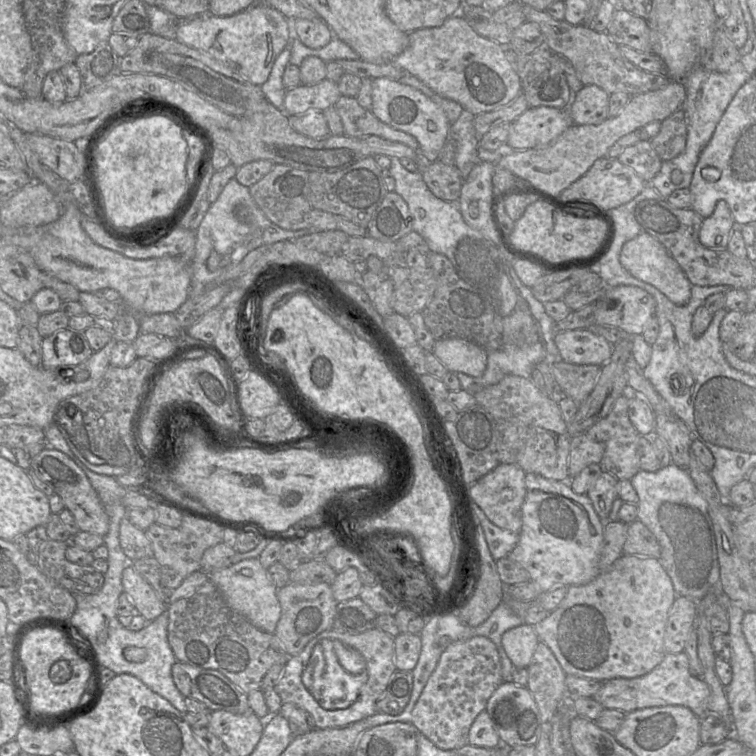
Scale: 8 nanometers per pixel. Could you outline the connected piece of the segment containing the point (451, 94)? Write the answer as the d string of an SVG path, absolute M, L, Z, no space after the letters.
M461 15L447 18L439 27L409 32L407 46L390 63L412 74L440 96L460 104L474 116L505 106L521 93L520 78L503 45L478 34Z

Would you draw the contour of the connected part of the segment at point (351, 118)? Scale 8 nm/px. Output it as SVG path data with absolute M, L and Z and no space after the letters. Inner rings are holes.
M341 95L333 107L342 120L343 135L378 136L418 150L418 143L413 136L383 123L370 110L361 107L355 98Z

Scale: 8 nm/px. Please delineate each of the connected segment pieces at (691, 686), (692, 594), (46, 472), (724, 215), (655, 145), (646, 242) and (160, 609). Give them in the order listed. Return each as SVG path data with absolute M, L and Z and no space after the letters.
M684 652L666 654L660 664L643 676L631 679L615 678L602 682L600 690L593 699L604 708L630 713L650 707L684 706L700 719L708 714L710 689L702 679L691 675L688 656Z
M673 463L656 472L640 470L630 483L638 496L637 519L656 537L661 547L660 562L676 587L676 595L700 601L719 583L716 540L707 501L686 469Z
M46 447L31 456L29 470L33 470L40 479L52 485L54 495L50 498L54 500L54 504L63 506L72 513L80 531L87 531L100 536L107 533L109 518L103 504L85 471L69 456L52 447Z
M724 200L718 201L711 216L704 218L699 240L702 245L713 249L727 249L731 232L736 223L728 204Z
M682 109L660 122L659 133L650 139L652 148L662 161L682 154L687 144L687 125Z
M641 231L627 241L620 251L620 263L632 276L648 283L677 305L685 305L691 298L692 284L678 263L670 256L664 245L650 234Z
M130 565L122 573L123 592L136 607L138 614L149 622L166 612L167 605L155 589Z

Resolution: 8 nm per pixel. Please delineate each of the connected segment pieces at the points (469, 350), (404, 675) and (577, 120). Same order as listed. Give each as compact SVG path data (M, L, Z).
M461 338L437 339L432 352L449 372L478 377L486 369L486 349L471 341Z
M396 670L376 704L376 712L400 714L410 700L413 689L411 672Z
M583 85L576 93L570 117L576 125L597 125L608 118L609 94L596 85Z

